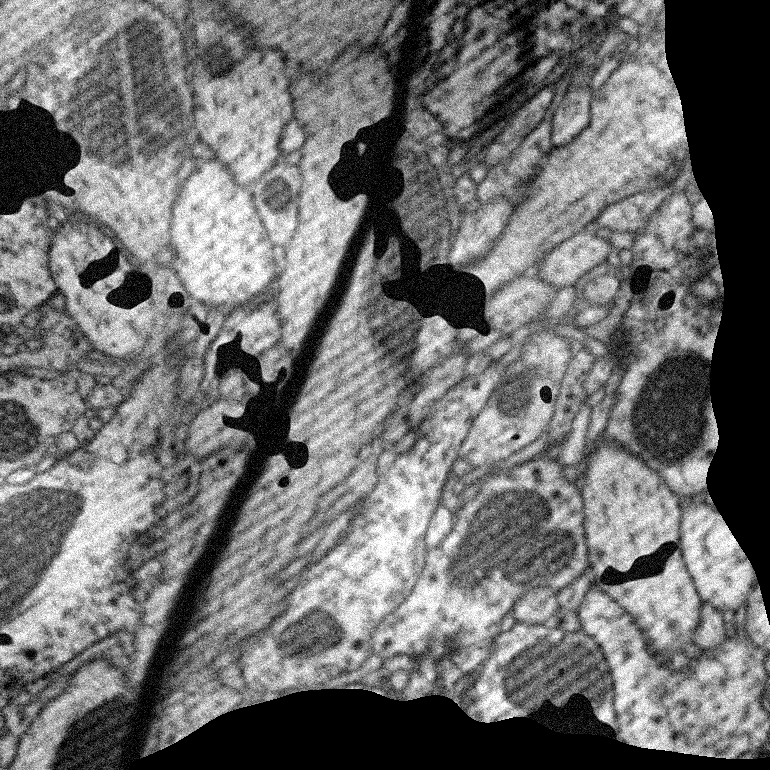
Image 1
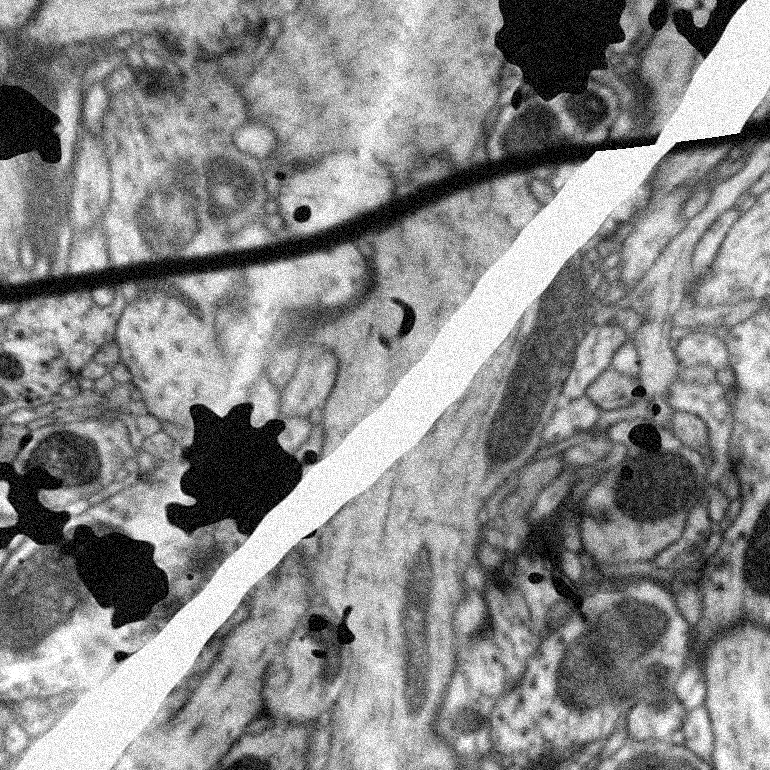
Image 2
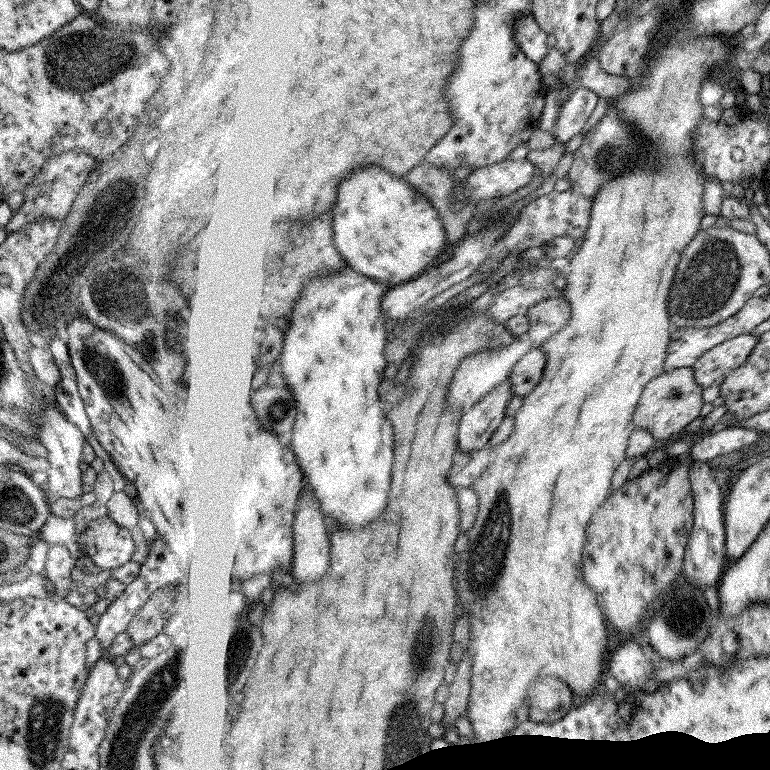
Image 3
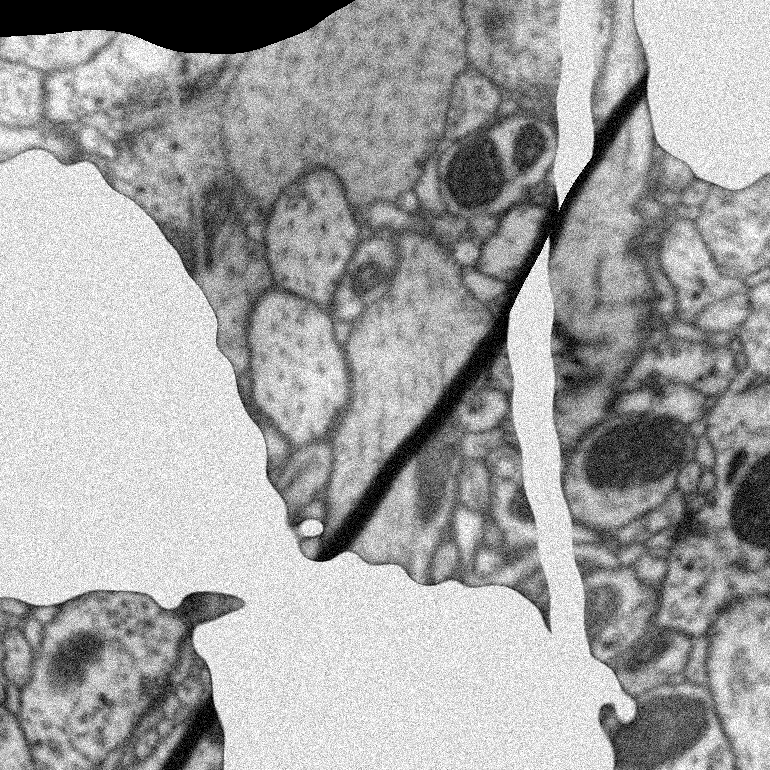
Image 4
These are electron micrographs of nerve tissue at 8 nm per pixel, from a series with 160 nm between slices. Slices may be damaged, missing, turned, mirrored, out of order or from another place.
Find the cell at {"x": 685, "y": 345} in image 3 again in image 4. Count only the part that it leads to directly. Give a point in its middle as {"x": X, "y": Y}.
{"x": 711, "y": 370}

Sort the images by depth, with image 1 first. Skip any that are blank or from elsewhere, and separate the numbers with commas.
1, 2, 4, 3

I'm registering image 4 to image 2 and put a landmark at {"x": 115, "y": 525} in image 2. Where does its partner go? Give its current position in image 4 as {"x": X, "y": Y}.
{"x": 111, "y": 607}

